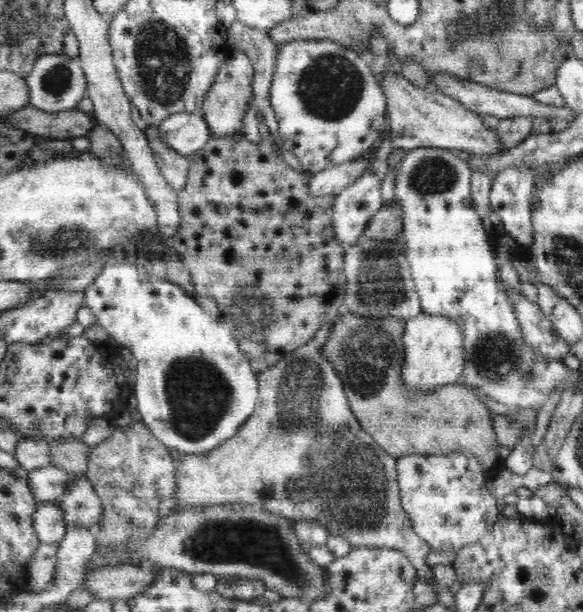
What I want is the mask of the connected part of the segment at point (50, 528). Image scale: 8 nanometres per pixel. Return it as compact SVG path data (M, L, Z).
M38 502L32 515L33 528L41 543L57 544L67 532L62 508L52 502Z

